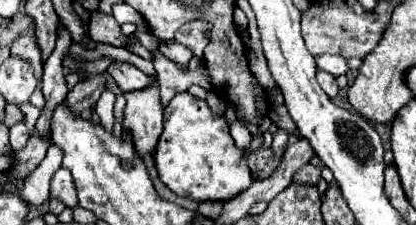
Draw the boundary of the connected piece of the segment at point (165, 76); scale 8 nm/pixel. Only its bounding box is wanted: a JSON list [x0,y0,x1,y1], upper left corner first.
[151,49,211,105]

